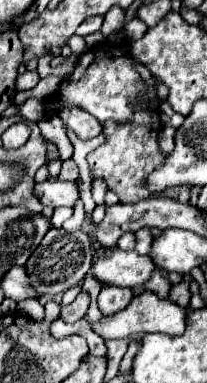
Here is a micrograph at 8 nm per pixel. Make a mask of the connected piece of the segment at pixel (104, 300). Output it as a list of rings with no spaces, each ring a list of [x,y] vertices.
[[[105,285],[99,293],[99,309],[103,315],[113,315],[117,311],[121,311],[123,307],[129,305],[129,301],[133,299],[131,289],[123,289],[123,287],[113,287],[113,285]]]

